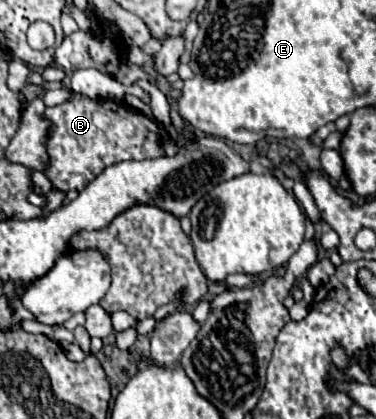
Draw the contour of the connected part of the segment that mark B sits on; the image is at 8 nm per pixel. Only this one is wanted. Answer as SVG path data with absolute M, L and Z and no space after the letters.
M71 92L71 98L59 106L45 108L45 118L51 122L47 148L47 168L43 174L51 180L55 190L71 192L83 190L105 168L123 160L149 160L165 156L165 130L155 120L133 112L125 102L105 100L97 102L83 94Z

